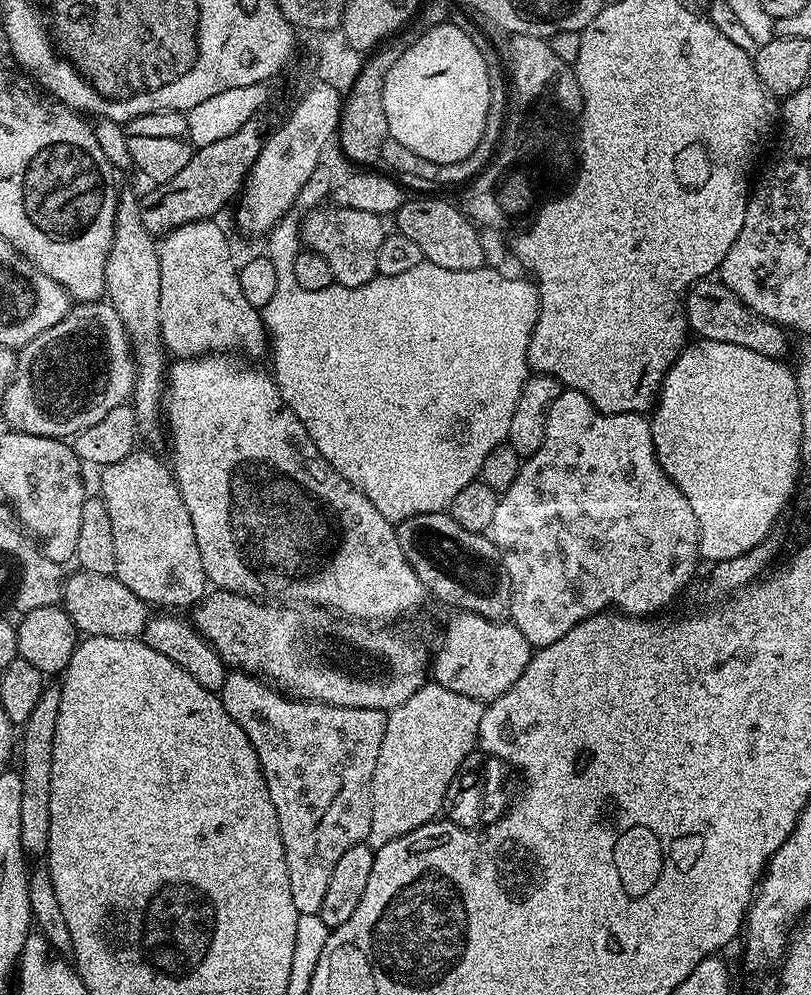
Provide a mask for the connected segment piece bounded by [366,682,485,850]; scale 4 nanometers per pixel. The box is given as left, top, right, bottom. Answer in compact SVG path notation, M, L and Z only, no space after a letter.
M435 682L423 684L420 689L410 698L406 698L406 702L402 702L402 706L391 709L387 713L388 721L386 722L386 734L382 738L382 750L378 750L378 766L374 766L374 782L372 783L372 817L370 818L370 834L367 838L369 848L375 850L386 846L386 842L390 842L399 836L410 834L414 830L418 830L423 824L433 823L437 819L436 816L441 815L442 809L445 807L444 799L446 798L446 790L450 786L450 782L454 778L454 774L462 766L462 762L477 747L480 738L480 723L482 722L482 714L485 705L481 701L474 698L466 698L466 694L458 694L454 690L444 688Z

